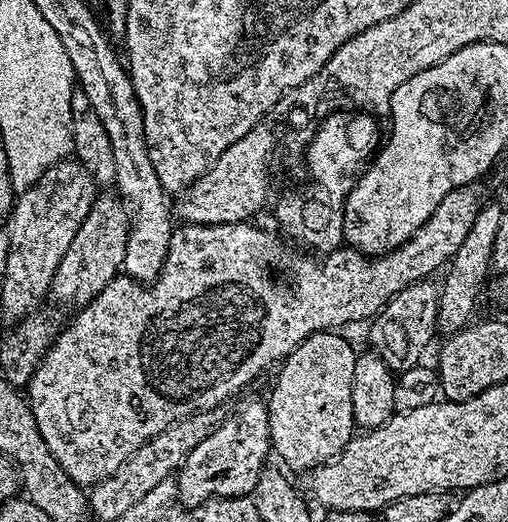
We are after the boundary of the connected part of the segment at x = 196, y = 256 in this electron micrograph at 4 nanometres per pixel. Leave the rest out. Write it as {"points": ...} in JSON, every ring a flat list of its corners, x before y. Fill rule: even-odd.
{"points":[[475,182,454,188,443,198,440,206,436,206,436,210,432,210,428,222,424,222,424,226,420,226,420,230,396,250,386,252,382,256,372,257,358,252,355,248,343,246,336,249,335,252,325,253,321,259,311,258,309,255,306,255,307,257,298,256,286,264,286,276,290,280,278,280,275,284,274,276,270,273,270,267,274,264,274,240,264,229,253,228,253,223,250,222,240,224,183,223,182,228,175,227,170,234,168,254,158,279,147,287,143,281,134,280,128,275,115,276,112,282,108,282,108,286,104,286,104,290,100,290,100,294,96,294,94,300,75,315,79,316,75,318,74,324,68,325,63,332,59,331,55,335,46,356,32,374,28,385,28,403,36,418,38,432,44,438,48,450,56,458,56,462,60,462,60,466,66,471,68,478,74,480,74,483,93,486,104,482,112,474,116,474,116,470,120,470,120,466,124,466,124,462,128,462,142,446,152,438,156,438,165,428,171,428,177,420,184,420,196,412,209,412,222,406,218,404,224,403,229,396,236,395,245,384,252,383,269,364,275,363,274,365,277,365,285,360,290,355,290,351,303,344,313,332,342,330,345,324,354,324,357,320,369,322,375,319,381,313,382,307,397,292,404,290,410,284,415,284,417,280,433,277,435,275,433,272,441,264,443,266,450,264,459,250,460,244,464,242,464,238,472,229,478,212,488,200,488,196,482,193,482,186,481,183]]}

